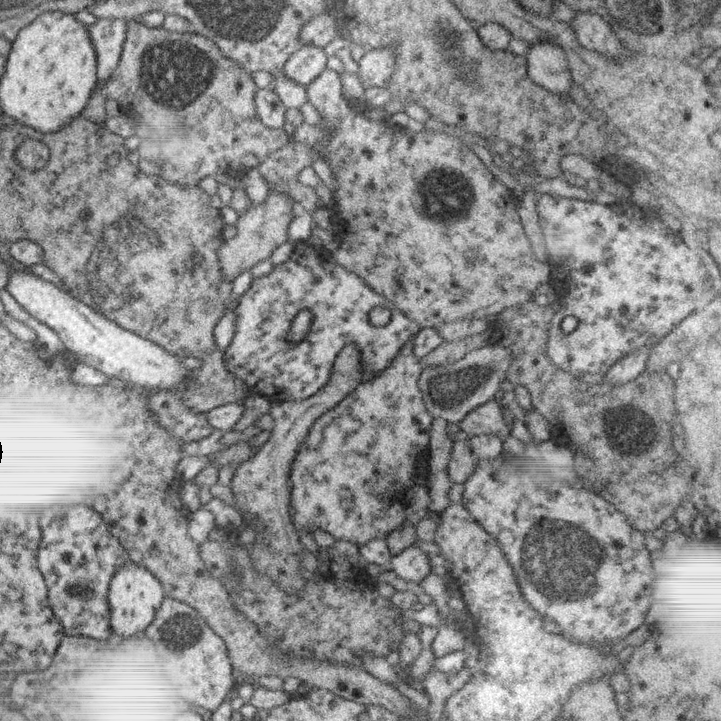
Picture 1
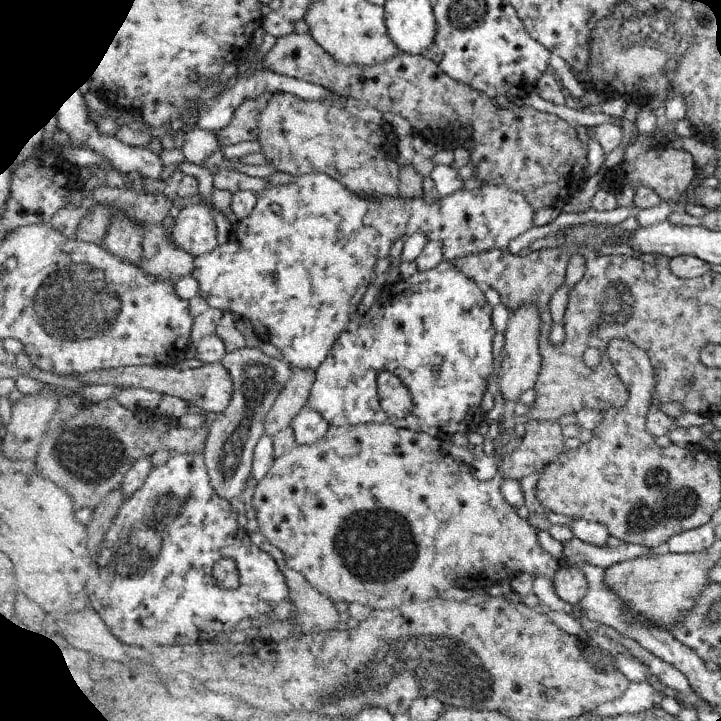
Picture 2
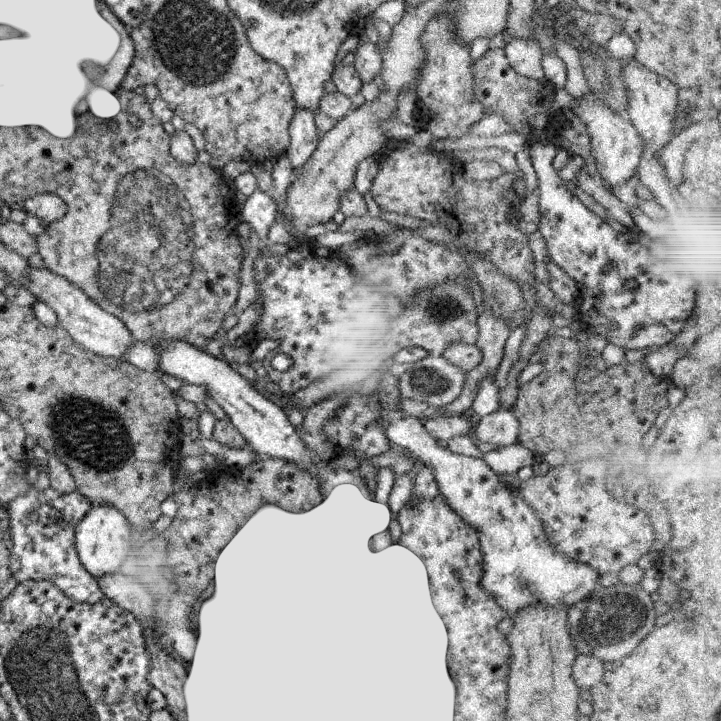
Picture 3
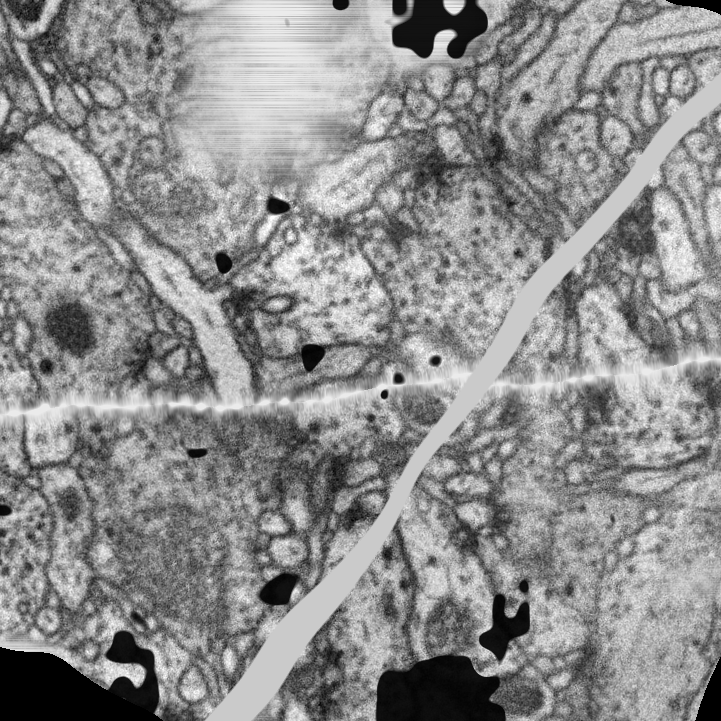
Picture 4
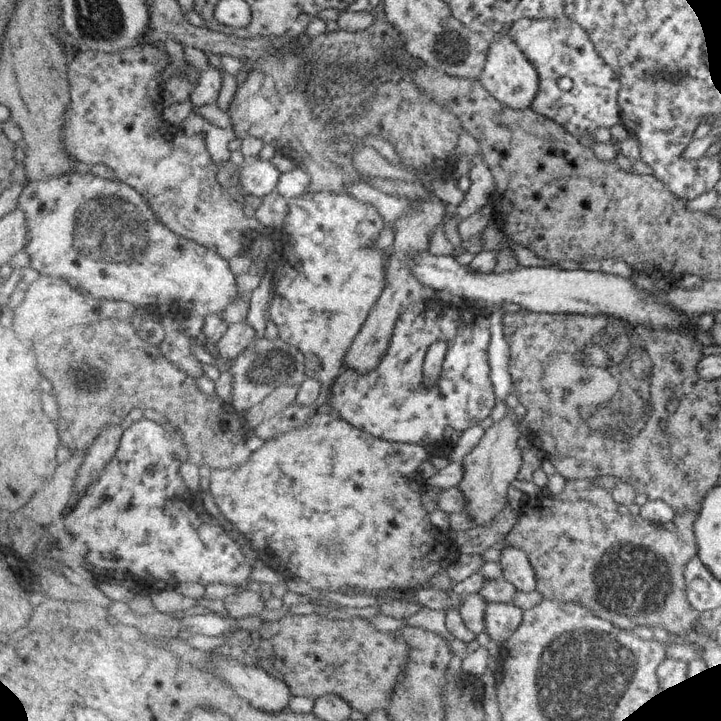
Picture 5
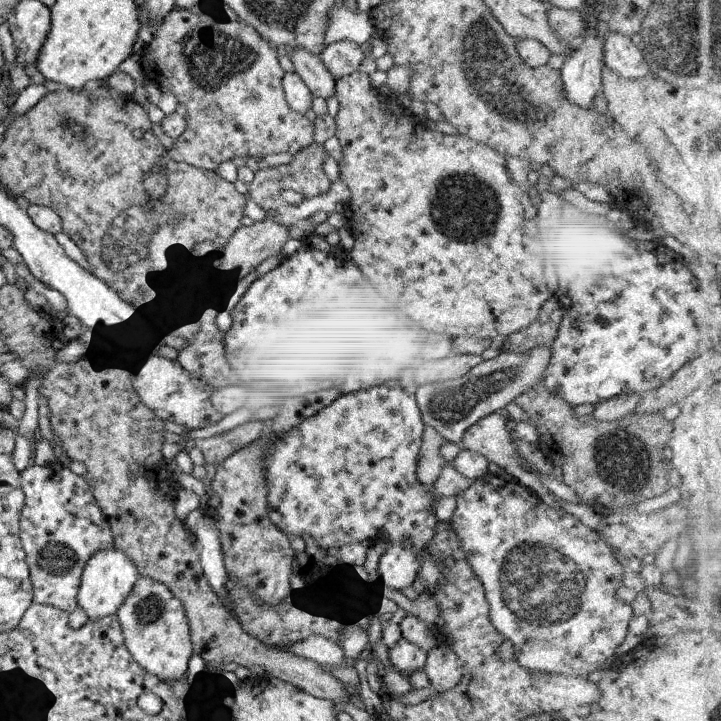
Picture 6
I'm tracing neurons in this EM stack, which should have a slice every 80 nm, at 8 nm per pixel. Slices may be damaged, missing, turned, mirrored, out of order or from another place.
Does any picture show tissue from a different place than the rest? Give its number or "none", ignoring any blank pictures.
none

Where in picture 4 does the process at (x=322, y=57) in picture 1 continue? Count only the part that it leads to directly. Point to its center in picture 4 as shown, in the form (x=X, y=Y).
(x=438, y=80)

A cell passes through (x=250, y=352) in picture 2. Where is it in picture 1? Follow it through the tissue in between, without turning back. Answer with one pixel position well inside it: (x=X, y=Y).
(x=448, y=391)

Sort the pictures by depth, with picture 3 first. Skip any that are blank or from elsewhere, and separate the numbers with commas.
3, 4, 5, 1, 6, 2

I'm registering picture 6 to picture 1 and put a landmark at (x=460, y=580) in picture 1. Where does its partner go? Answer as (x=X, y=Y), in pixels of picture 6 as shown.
(x=434, y=590)

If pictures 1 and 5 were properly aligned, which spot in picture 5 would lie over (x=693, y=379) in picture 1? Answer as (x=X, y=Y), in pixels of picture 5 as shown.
(x=38, y=443)

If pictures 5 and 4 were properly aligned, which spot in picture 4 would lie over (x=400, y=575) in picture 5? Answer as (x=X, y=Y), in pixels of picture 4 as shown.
(x=473, y=177)

